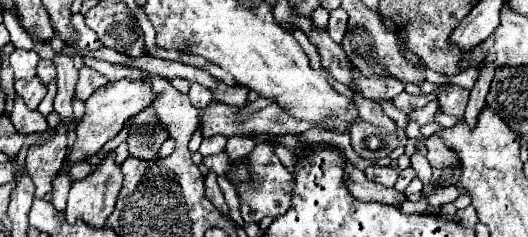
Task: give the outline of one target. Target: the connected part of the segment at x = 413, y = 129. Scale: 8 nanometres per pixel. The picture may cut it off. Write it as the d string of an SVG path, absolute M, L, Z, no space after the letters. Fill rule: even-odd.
M409 120L409 126L407 126L407 136L409 138L417 138L419 140L419 154L427 154L427 148L425 148L425 142L427 142L427 138L421 134L421 130L419 130L419 124L415 122L415 120Z

